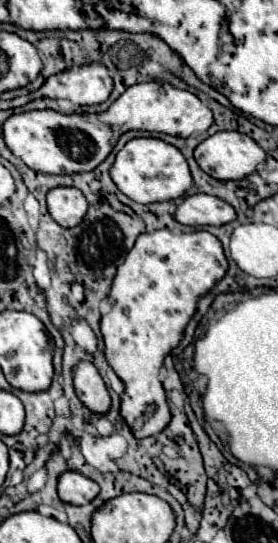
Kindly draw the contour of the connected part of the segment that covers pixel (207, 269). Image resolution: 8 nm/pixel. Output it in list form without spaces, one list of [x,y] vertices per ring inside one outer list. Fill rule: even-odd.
[[[155,230],[141,234],[135,246],[129,250],[125,262],[117,268],[109,292],[111,312],[101,318],[101,334],[105,342],[105,358],[125,384],[125,394],[121,396],[121,416],[129,424],[135,438],[155,436],[163,432],[171,422],[165,390],[159,382],[159,370],[163,366],[163,358],[179,344],[183,328],[187,326],[189,318],[195,314],[197,298],[209,292],[215,286],[215,282],[225,276],[225,272],[227,272],[227,258],[223,254],[223,246],[219,238],[215,238],[207,230],[197,230],[187,234]]]

